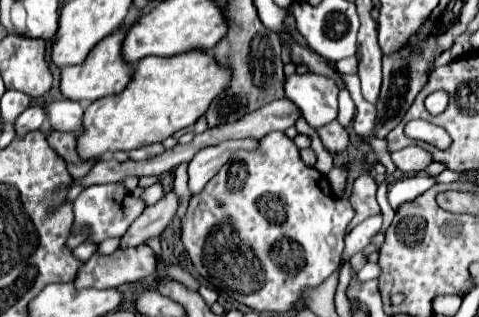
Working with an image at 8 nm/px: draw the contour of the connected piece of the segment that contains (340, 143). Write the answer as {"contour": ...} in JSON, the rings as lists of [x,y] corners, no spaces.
{"contour":[[[332,121],[330,125],[318,129],[318,135],[324,143],[324,147],[336,155],[336,153],[346,153],[348,147],[350,147],[350,137],[346,133],[346,129],[338,123],[338,121]]]}

